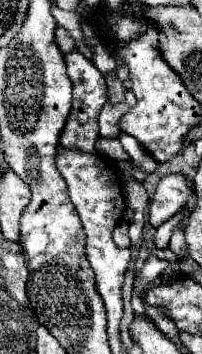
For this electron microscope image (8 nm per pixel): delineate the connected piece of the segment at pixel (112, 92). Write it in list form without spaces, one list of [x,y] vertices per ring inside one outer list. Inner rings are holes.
[[[114,76],[114,78],[106,78],[108,80],[108,96],[112,102],[122,102],[124,100],[124,86],[122,82]]]

